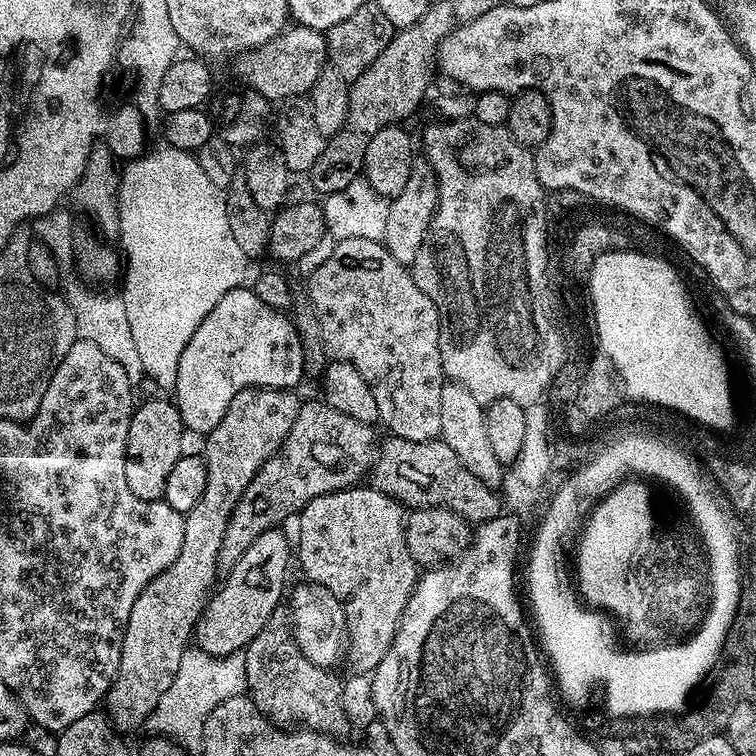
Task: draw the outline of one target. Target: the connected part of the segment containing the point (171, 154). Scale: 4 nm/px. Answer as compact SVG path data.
M161 147L153 152L145 151L123 165L116 185L116 200L120 203L118 248L122 253L122 299L131 336L138 349L145 377L170 392L177 384L178 362L182 358L182 350L186 350L186 342L194 338L194 330L198 330L198 326L202 326L202 318L218 306L222 294L230 294L230 290L245 283L249 257L245 245L239 244L234 234L230 234L225 193L210 182L197 157L191 151Z

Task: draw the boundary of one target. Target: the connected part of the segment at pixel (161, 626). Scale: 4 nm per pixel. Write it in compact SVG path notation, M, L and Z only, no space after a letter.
M247 388L246 390L242 390L238 394L234 394L234 402L230 402L230 406L226 406L226 414L222 418L222 422L218 422L218 426L214 426L214 430L207 433L205 440L208 441L205 442L204 449L202 449L202 455L206 462L206 490L202 493L202 498L198 498L198 506L194 506L194 510L190 510L185 515L182 550L178 550L178 558L174 558L174 562L170 562L170 566L166 566L166 570L162 570L162 574L155 576L146 586L146 590L142 590L142 594L138 594L138 602L134 602L134 610L130 610L130 618L126 622L120 665L116 671L116 677L113 678L112 684L108 688L108 695L106 697L106 705L108 704L106 715L112 721L112 727L117 732L129 734L128 732L134 731L135 728L143 729L148 723L148 716L154 710L154 706L158 706L158 698L162 698L162 694L166 694L166 690L170 690L170 686L174 682L174 674L178 674L178 665L182 663L182 654L189 647L190 641L193 639L196 631L196 623L200 621L200 615L204 613L204 607L207 606L214 589L217 587L220 551L224 548L222 546L222 538L226 538L226 526L230 522L230 518L234 514L234 508L238 506L238 500L242 498L246 486L250 486L254 474L258 474L258 470L262 465L282 446L286 434L290 434L290 426L294 426L296 415L302 403L301 397L298 398L296 395L295 391L278 388Z

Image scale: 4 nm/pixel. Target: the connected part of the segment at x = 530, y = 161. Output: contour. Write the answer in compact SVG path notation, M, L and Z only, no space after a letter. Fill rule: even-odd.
M475 118L467 120L444 120L440 124L432 124L424 132L424 156L432 174L436 178L436 213L432 216L430 226L422 238L422 246L418 246L418 254L410 266L412 282L434 302L440 319L438 330L438 350L440 351L441 370L451 383L461 384L482 405L493 404L495 400L509 400L526 405L533 401L533 396L544 388L545 381L552 376L553 369L560 361L561 348L556 331L552 328L549 316L548 295L544 291L543 276L550 269L548 263L548 232L544 229L546 221L546 192L541 188L536 177L536 160L529 149L519 144L507 127L486 126L486 122L478 122Z

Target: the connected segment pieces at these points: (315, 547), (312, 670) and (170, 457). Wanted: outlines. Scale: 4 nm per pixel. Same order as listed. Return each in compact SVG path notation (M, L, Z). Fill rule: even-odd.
M357 486L349 488L343 492L331 492L325 496L314 498L307 504L298 514L300 520L300 548L298 544L298 564L304 567L304 572L309 581L313 584L323 584L326 590L330 590L330 594L340 597L344 605L344 622L346 625L346 656L352 659L352 664L357 673L371 674L375 672L378 662L382 662L382 658L386 658L386 650L390 650L390 646L394 642L394 634L396 627L399 626L400 620L404 617L404 607L406 602L412 596L412 591L416 588L418 579L418 565L414 562L414 558L410 554L410 550L406 546L406 538L404 537L404 522L406 519L405 505L399 504L394 498L390 498L386 494L382 494L376 488L371 486Z
M276 618L269 620L267 628L263 628L243 649L247 695L271 724L285 730L295 726L300 730L321 732L335 740L347 741L353 726L342 710L344 680L336 677L335 671L314 666L314 662L298 650L291 627L284 625L283 628L278 621Z
M148 400L135 405L126 438L126 483L140 500L160 500L166 490L166 478L174 470L184 448L186 429L175 403L168 400Z

